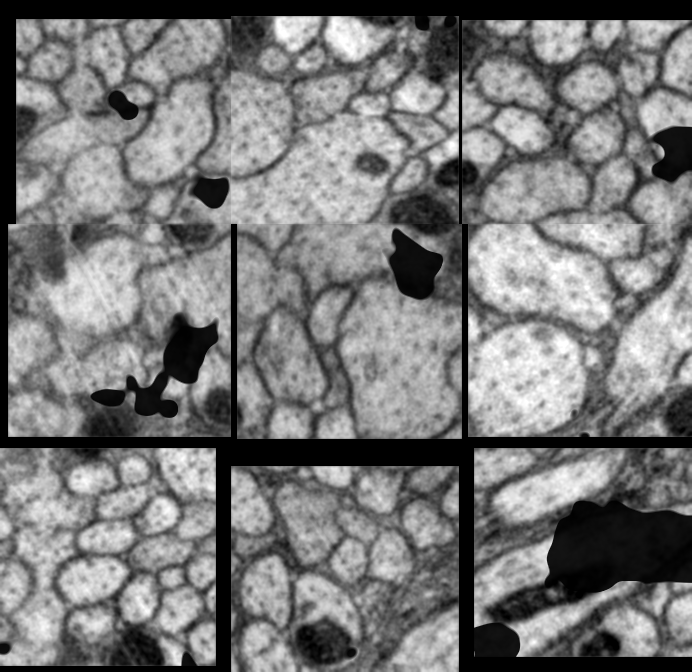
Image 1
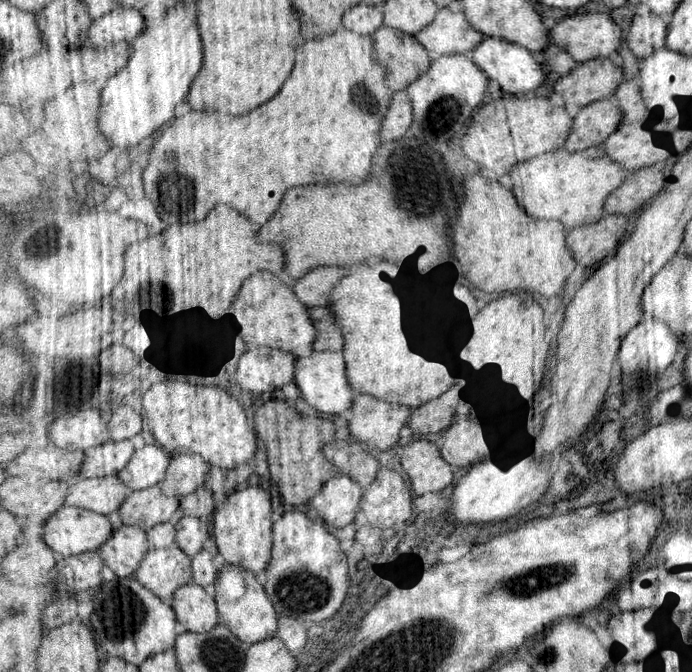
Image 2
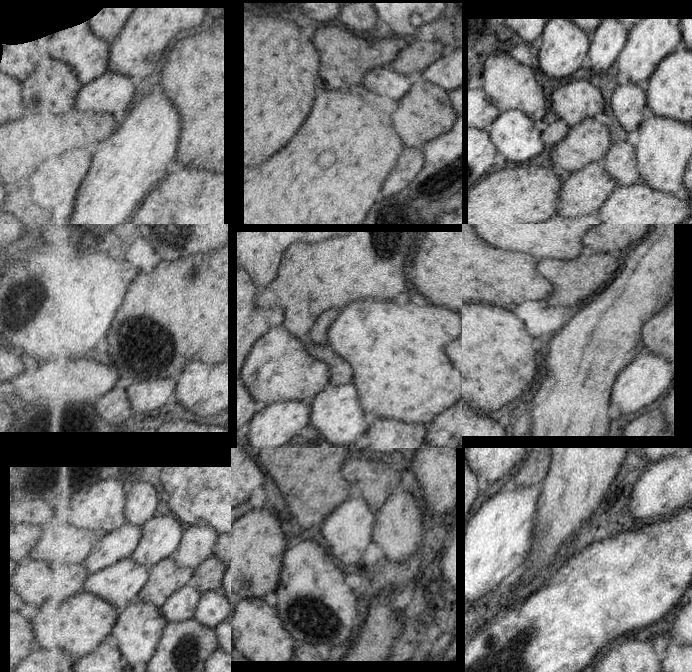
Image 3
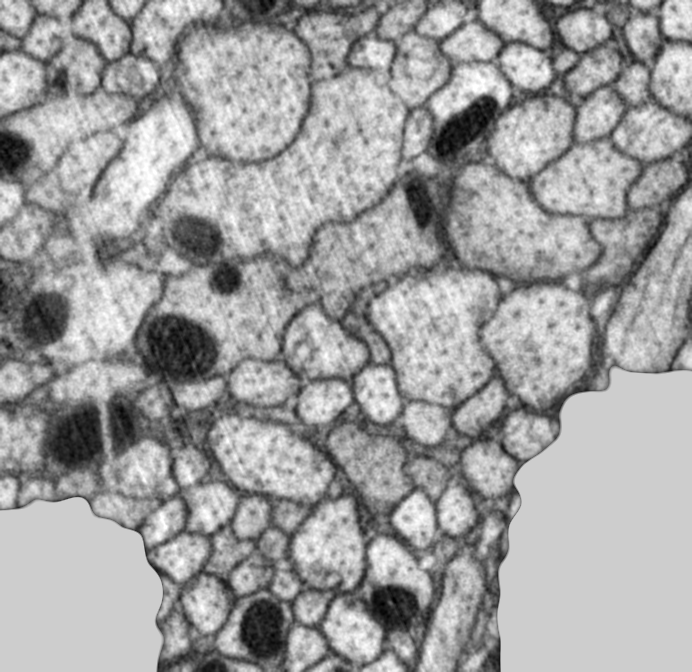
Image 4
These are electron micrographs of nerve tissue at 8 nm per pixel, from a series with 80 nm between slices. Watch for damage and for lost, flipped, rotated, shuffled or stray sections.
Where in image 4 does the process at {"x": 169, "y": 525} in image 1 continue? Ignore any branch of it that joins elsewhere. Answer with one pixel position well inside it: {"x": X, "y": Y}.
{"x": 213, "y": 504}

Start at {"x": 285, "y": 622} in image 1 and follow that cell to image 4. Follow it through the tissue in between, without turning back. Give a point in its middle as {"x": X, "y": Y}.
{"x": 329, "y": 551}

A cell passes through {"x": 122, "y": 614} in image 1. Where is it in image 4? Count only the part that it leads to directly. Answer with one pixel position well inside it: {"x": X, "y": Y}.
{"x": 207, "y": 599}

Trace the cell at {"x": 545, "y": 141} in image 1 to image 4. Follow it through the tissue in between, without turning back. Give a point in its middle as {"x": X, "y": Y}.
{"x": 530, "y": 68}

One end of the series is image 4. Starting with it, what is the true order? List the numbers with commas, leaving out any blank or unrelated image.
4, 3, 2, 1

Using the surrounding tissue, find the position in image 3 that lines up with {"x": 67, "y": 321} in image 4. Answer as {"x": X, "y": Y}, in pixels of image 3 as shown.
{"x": 35, "y": 313}

